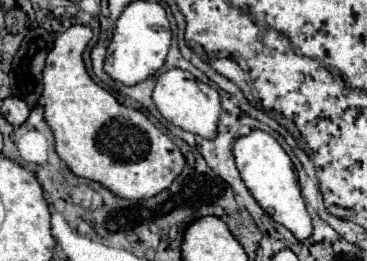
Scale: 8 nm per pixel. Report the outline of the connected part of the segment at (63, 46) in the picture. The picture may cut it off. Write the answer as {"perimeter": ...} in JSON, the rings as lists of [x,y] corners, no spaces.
{"perimeter":[[[74,24],[66,32],[54,36],[54,46],[46,56],[46,66],[42,72],[44,120],[54,134],[56,154],[60,156],[62,162],[66,162],[66,166],[72,170],[74,176],[86,178],[90,182],[98,182],[104,188],[108,188],[114,196],[128,200],[142,200],[156,196],[174,182],[174,178],[182,172],[186,160],[180,148],[174,144],[174,140],[168,138],[164,132],[160,132],[146,114],[142,114],[136,108],[132,110],[122,106],[108,90],[92,82],[82,62],[82,52],[86,50],[90,38],[92,38],[92,30],[88,26]]]}

